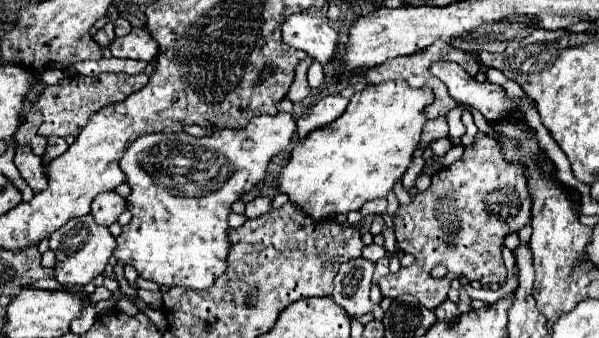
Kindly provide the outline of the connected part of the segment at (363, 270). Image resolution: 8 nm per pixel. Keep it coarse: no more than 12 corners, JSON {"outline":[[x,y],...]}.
{"outline":[[372,261],[342,263],[332,299],[352,315],[384,311],[370,301]]}

